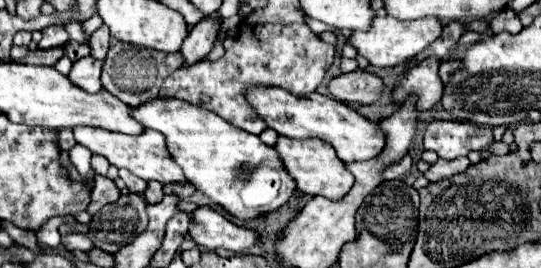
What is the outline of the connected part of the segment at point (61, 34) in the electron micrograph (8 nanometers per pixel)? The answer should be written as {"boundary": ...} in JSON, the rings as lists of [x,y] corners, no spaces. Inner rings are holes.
{"boundary":[[[48,26],[42,30],[42,34],[44,34],[44,38],[40,40],[38,48],[56,48],[56,46],[62,46],[70,40],[64,26]]]}

